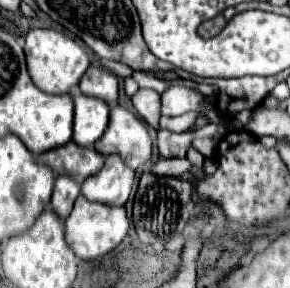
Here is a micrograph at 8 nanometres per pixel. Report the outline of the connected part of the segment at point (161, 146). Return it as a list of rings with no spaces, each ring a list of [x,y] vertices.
[[[168,130],[158,132],[158,150],[160,150],[162,158],[186,156],[186,150],[188,150],[195,133],[192,130],[186,130],[186,132],[180,132],[180,134],[174,134],[174,132],[168,132]]]

